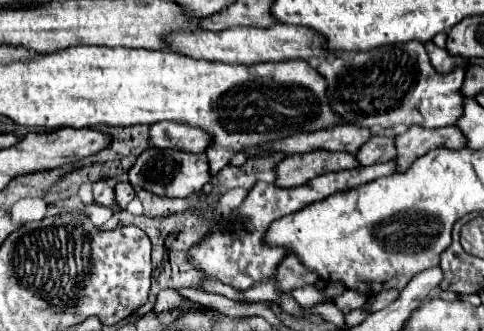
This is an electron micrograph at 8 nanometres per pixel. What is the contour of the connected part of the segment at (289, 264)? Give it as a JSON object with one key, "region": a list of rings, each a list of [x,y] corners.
{"region":[[[286,256],[280,264],[276,274],[272,276],[272,282],[276,284],[276,290],[280,294],[292,294],[292,290],[314,284],[318,276],[310,270],[306,270],[296,256]]]}

